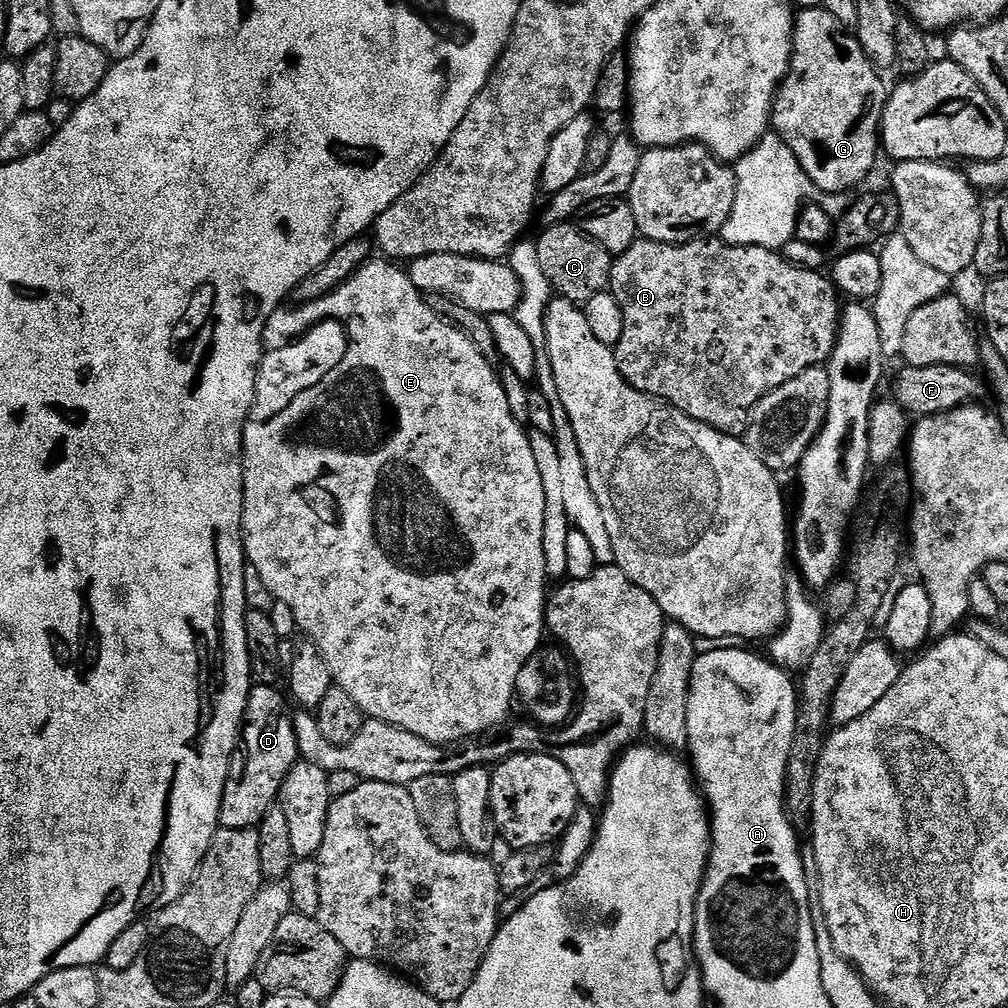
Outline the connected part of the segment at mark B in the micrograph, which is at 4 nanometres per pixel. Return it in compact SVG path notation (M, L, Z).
M719 238L691 240L688 244L678 245L637 239L636 244L630 246L630 250L615 257L612 262L610 291L614 298L618 298L618 306L622 306L622 338L614 349L618 370L626 383L640 392L685 412L690 418L714 430L724 432L728 436L743 437L748 430L748 418L752 415L752 408L758 402L762 402L766 394L778 390L778 386L790 382L790 378L798 378L802 370L827 365L832 357L836 336L840 333L842 296L831 279L822 273L820 270L806 270L794 266L779 251L758 246L734 246Z

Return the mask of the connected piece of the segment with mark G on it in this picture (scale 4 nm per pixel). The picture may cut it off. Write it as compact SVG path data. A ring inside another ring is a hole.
M825 7L797 11L795 18L792 65L776 93L771 127L775 135L790 146L815 191L817 188L820 192L848 192L871 174L876 155L881 155L880 123L888 105L890 88L884 85L880 77L883 75L872 65L855 35L844 29Z

